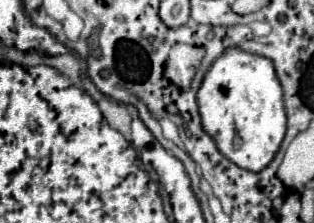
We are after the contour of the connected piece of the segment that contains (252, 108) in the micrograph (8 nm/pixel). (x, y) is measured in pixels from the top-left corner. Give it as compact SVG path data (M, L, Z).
M227 47L205 73L197 91L197 105L203 129L213 137L219 151L247 171L261 171L275 157L287 129L283 109L283 89L273 69L273 61Z

